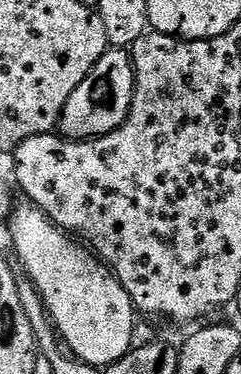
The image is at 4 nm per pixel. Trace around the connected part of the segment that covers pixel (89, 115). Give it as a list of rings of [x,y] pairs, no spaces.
[[[108,48],[101,60],[97,60],[89,76],[85,76],[85,80],[77,84],[77,92],[69,96],[59,117],[58,133],[63,133],[64,139],[73,142],[86,142],[113,132],[127,119],[134,91],[135,66],[131,62],[130,53],[123,48]]]

